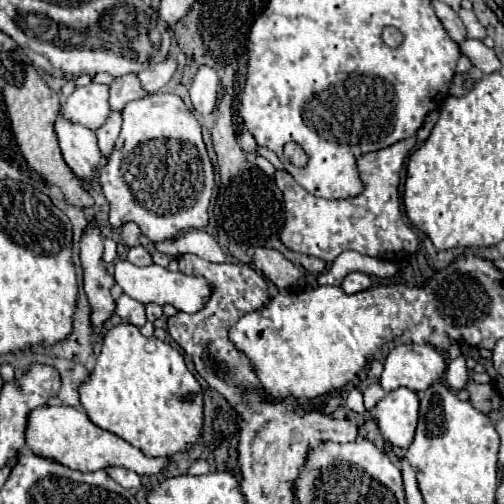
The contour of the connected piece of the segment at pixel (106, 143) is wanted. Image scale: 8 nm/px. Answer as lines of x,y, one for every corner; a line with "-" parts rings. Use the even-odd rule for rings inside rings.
111,111
109,119
105,121
105,125
101,125
101,129
97,129
97,139
99,139
99,149
101,153
107,157
115,145
115,139
119,135
121,129
121,113
119,111

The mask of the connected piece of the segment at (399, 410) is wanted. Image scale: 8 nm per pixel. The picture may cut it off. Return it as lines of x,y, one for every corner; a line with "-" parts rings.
399,387
375,405
377,425
383,439
395,447
407,449
413,441
419,419
419,397
415,391

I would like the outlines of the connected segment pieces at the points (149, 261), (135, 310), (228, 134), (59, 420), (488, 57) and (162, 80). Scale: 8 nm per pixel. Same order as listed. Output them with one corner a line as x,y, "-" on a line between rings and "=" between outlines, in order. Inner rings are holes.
131,247
129,253
127,253
127,259
133,263
133,265
139,265
139,267
147,267
147,265
153,265
153,257
149,255
149,251
145,247
=
121,295
119,297
119,301
115,303
115,311
123,321
127,321
127,323
131,323
135,327
143,327
145,321
147,321
145,305
141,305
139,301
131,299
129,295
=
227,89
217,105
217,121
211,131
213,135
213,147
219,161
219,173
221,173
221,187
215,201
215,219
225,229
231,241
245,245
245,247
269,247
281,251
289,261
301,265
305,271
311,273
323,273
327,269
327,263
321,259
315,259
311,255
289,251
281,243
281,229
285,225
285,205
283,195
277,189
275,181
261,173
259,167
249,167
249,161
245,159
245,153
237,145
235,129
233,129
233,113
231,113
231,99
233,91
=
45,405
41,409
35,409
29,415
27,447
35,455
55,459
83,473
109,469
109,467
123,467
123,469
135,471
137,475
159,475
169,465
169,457
157,457
157,459
145,457
139,449
135,449
121,437
93,425
89,417
85,415
85,411
77,411
75,407
67,407
67,405
61,405
61,407
=
465,39
459,43
461,47
461,53
469,57
469,61
483,71
483,75
489,75
489,73
495,73
501,69
501,63
499,59
495,57
495,51
485,47
481,41
477,39
=
167,57
165,61
155,63
155,65
151,65
149,69
137,73
137,77
141,79
141,85
143,85
145,91
157,93
161,87
167,85
167,81
173,77
175,71
177,71
177,59

